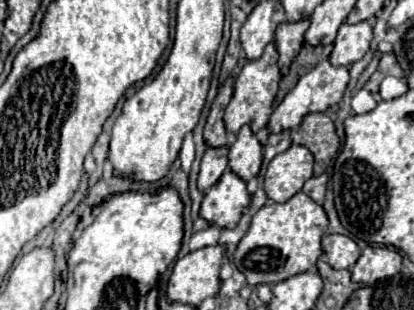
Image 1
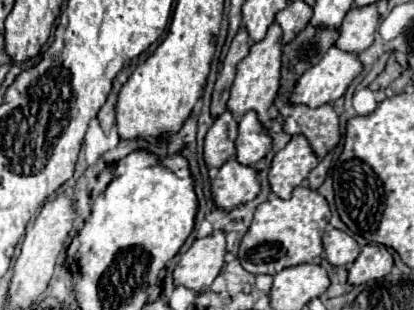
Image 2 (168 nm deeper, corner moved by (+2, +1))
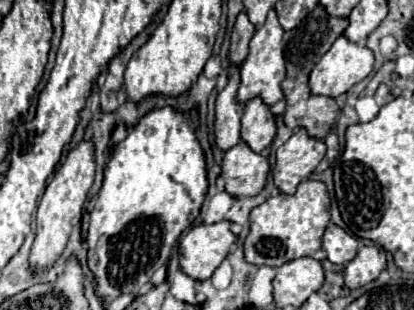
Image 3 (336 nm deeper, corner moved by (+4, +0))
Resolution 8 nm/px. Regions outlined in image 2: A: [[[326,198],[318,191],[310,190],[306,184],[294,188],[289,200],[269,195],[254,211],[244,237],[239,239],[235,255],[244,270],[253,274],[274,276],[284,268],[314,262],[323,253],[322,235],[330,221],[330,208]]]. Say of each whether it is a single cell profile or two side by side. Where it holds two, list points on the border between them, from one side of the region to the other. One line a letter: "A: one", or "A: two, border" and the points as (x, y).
A: one

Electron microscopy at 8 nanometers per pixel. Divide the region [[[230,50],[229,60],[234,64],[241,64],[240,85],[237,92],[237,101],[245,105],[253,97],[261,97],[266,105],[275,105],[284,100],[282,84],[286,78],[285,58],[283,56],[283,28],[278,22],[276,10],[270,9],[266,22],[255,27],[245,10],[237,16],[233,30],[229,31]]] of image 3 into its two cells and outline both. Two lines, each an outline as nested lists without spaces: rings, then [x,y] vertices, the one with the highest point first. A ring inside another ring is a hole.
[[[270,9],[266,22],[258,27],[250,41],[250,51],[241,63],[240,85],[237,101],[245,105],[253,97],[261,97],[266,105],[275,105],[284,100],[282,84],[286,78],[285,58],[283,56],[283,28],[278,22],[276,10]]]
[[[242,10],[236,18],[233,30],[229,31],[231,34],[229,60],[231,63],[241,64],[245,60],[250,51],[250,41],[256,29],[257,27],[250,22],[248,14]]]

